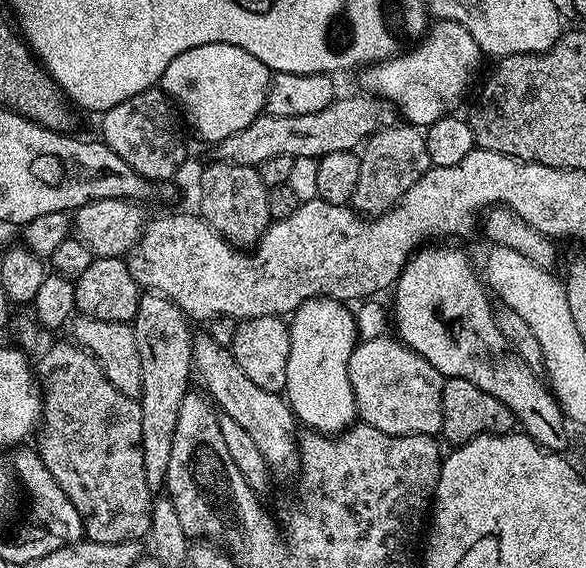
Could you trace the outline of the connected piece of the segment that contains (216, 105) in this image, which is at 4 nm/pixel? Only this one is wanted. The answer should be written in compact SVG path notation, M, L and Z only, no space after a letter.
M208 43L187 49L187 53L179 53L179 57L175 57L171 65L167 65L159 87L180 108L184 122L197 130L198 137L209 145L216 145L223 141L223 137L231 137L231 133L247 129L247 125L251 125L251 121L255 121L258 115L265 111L270 74L263 61L251 57L247 49L239 49L230 43Z

